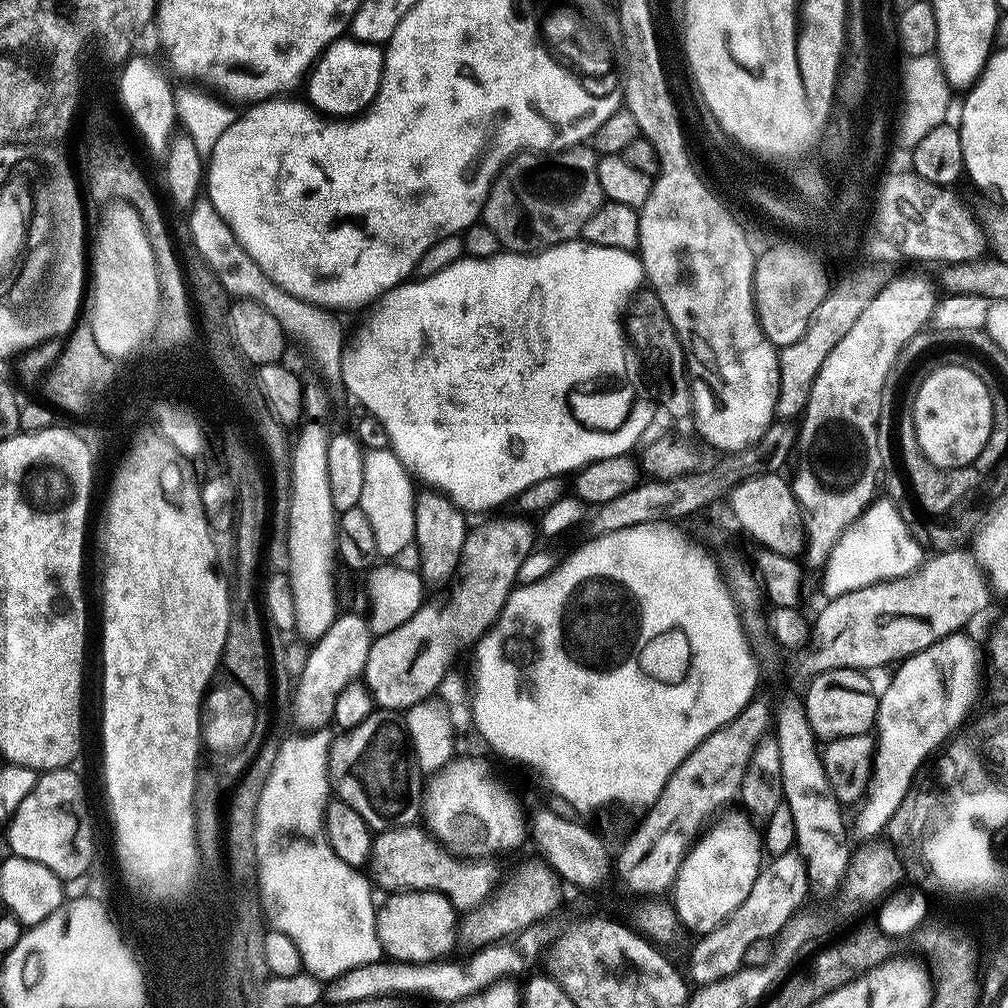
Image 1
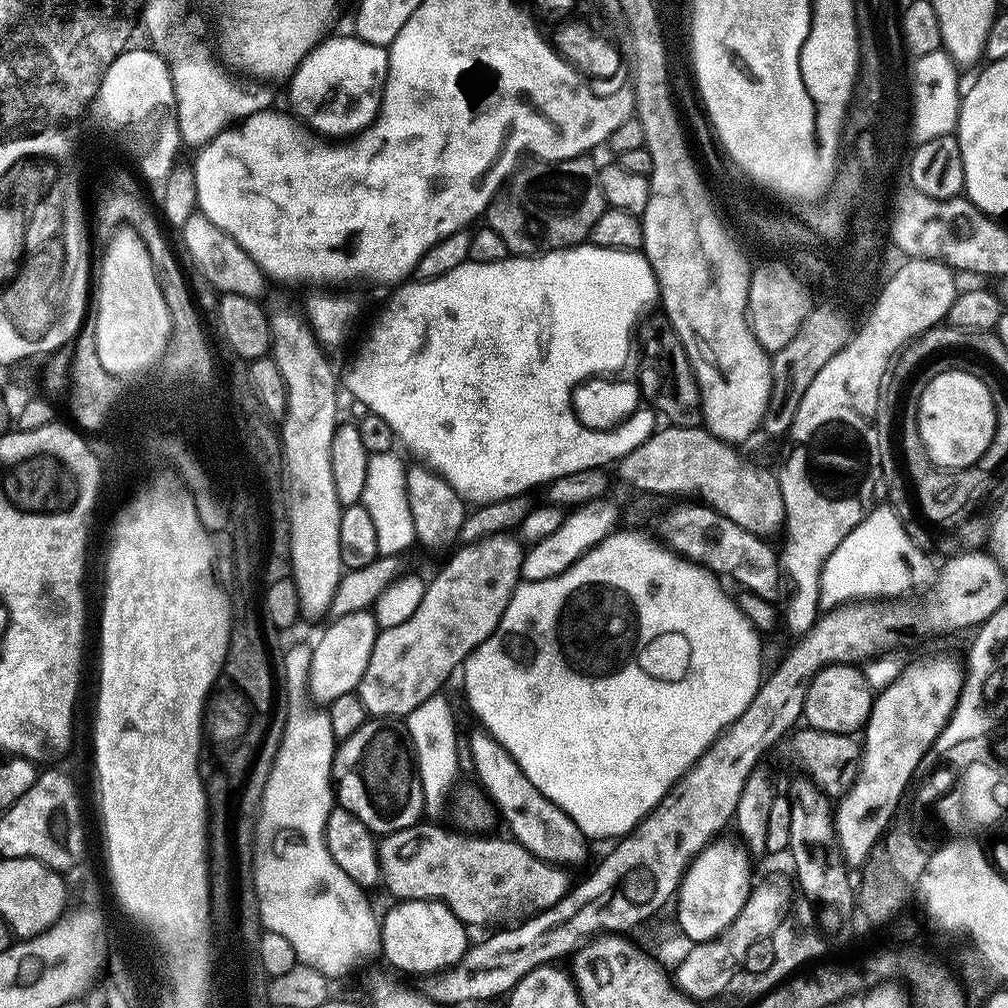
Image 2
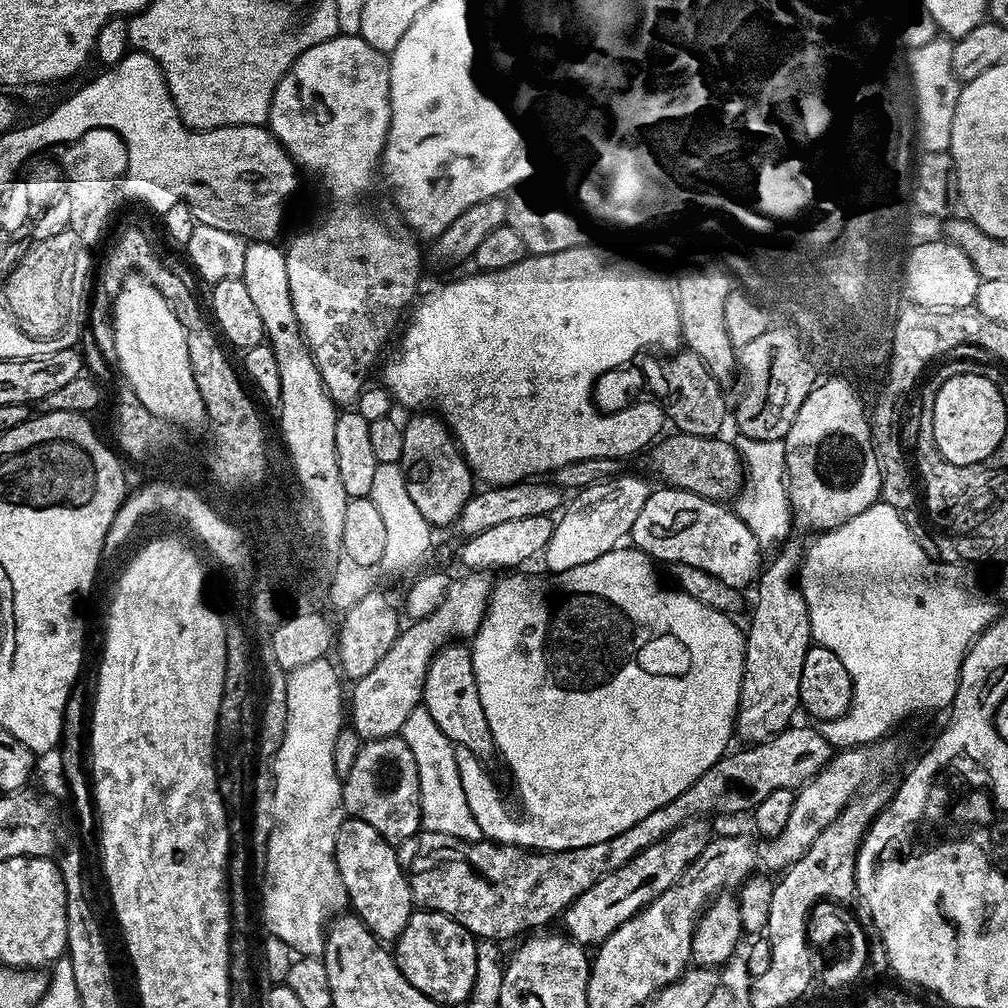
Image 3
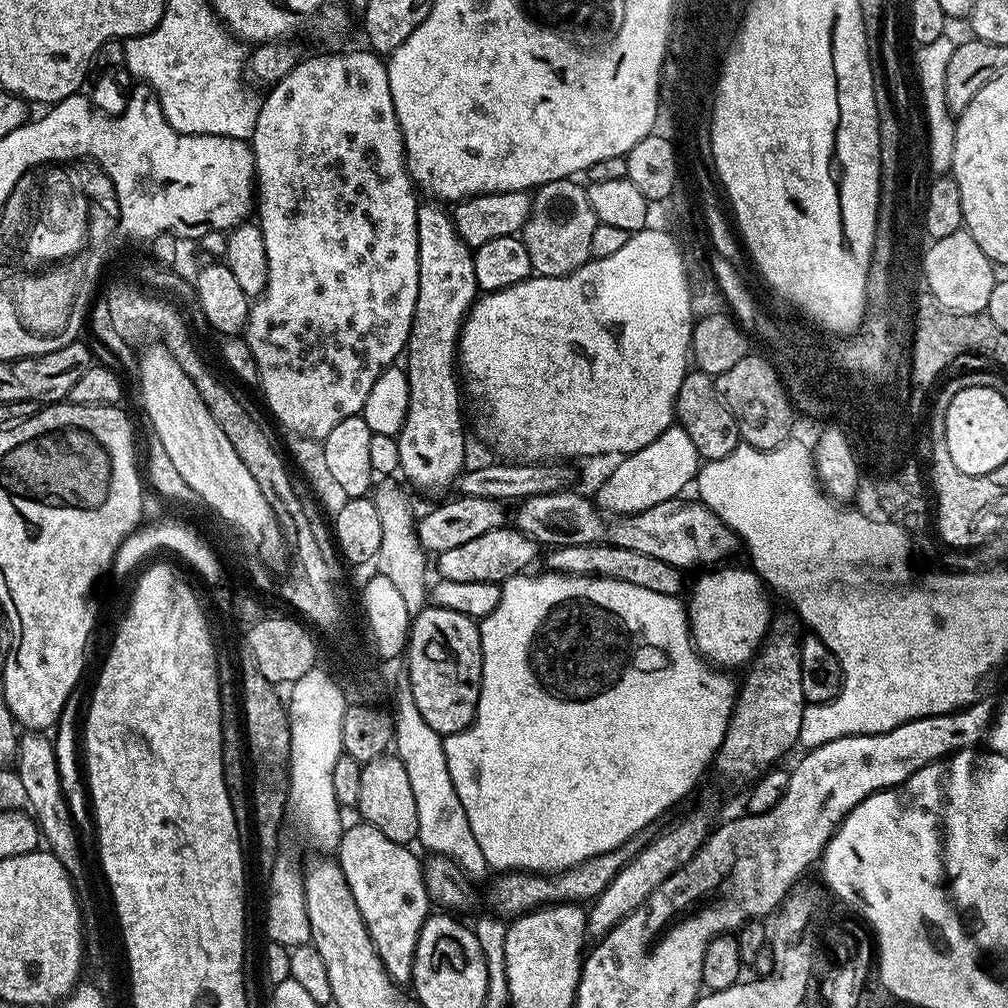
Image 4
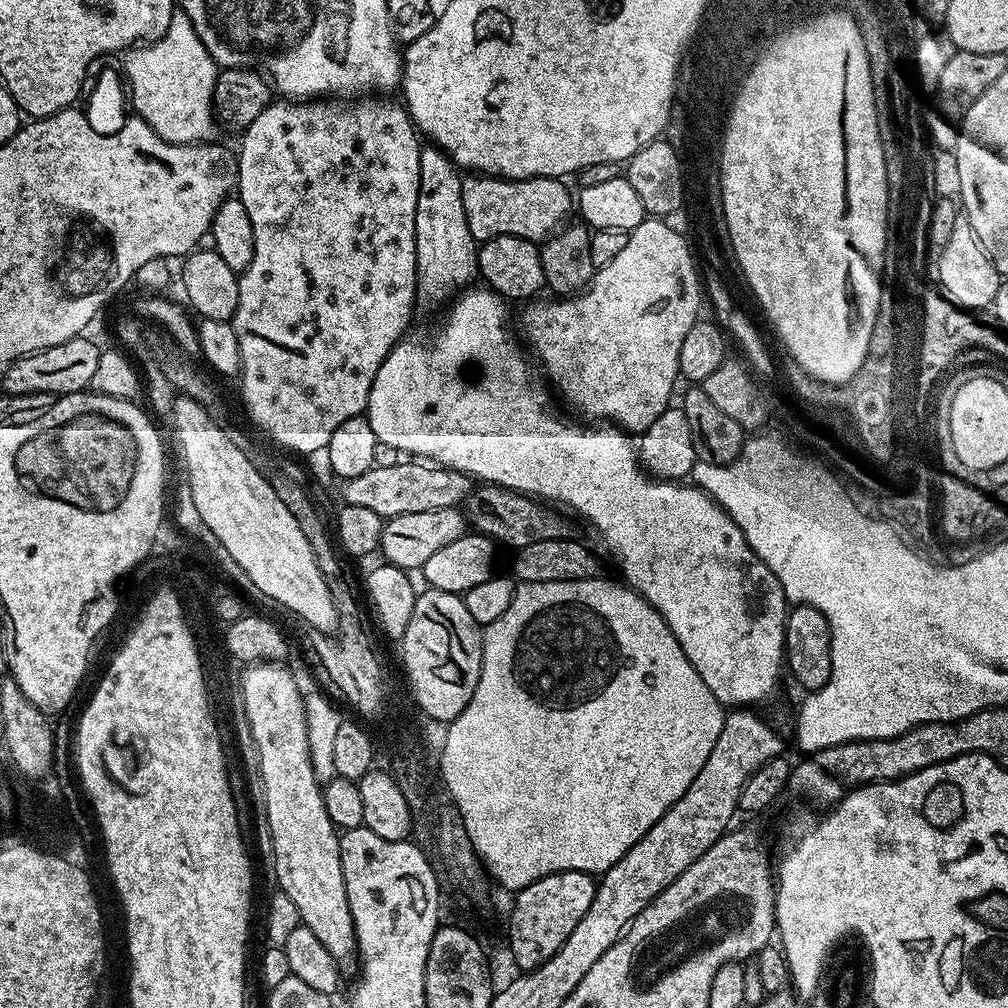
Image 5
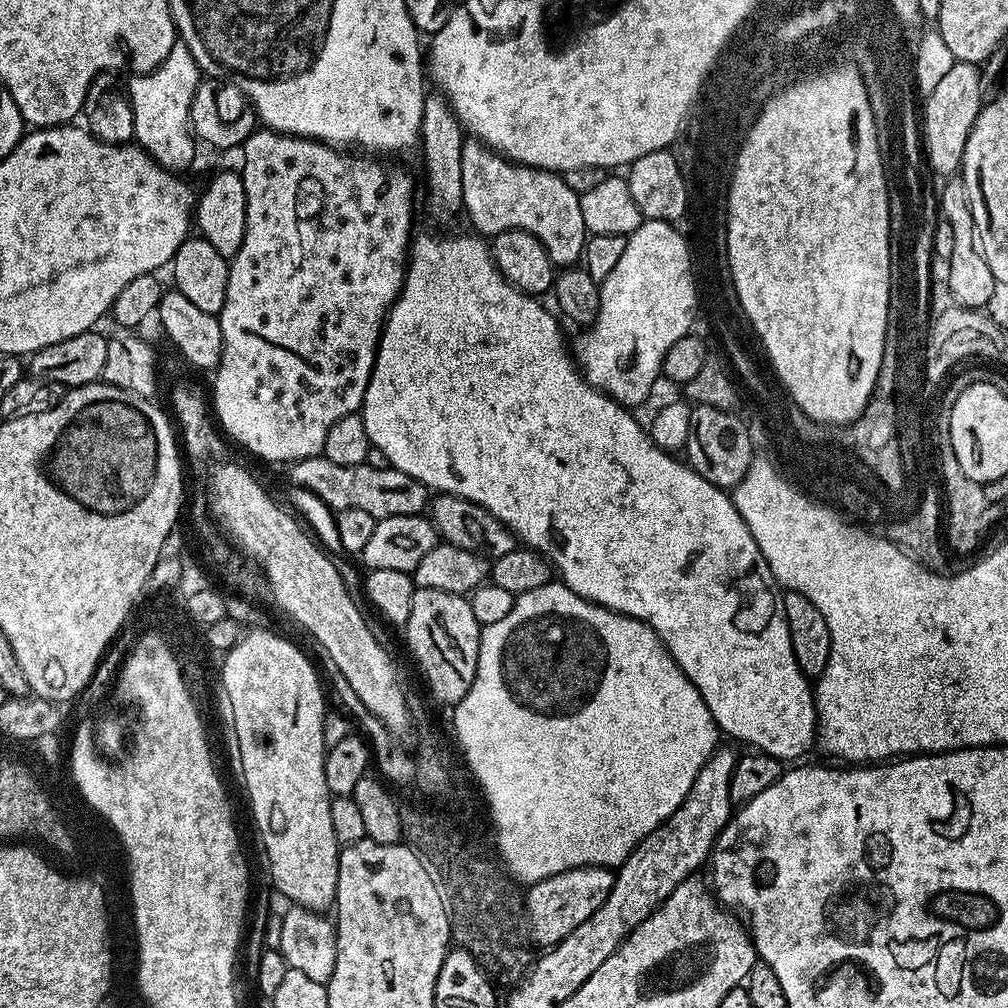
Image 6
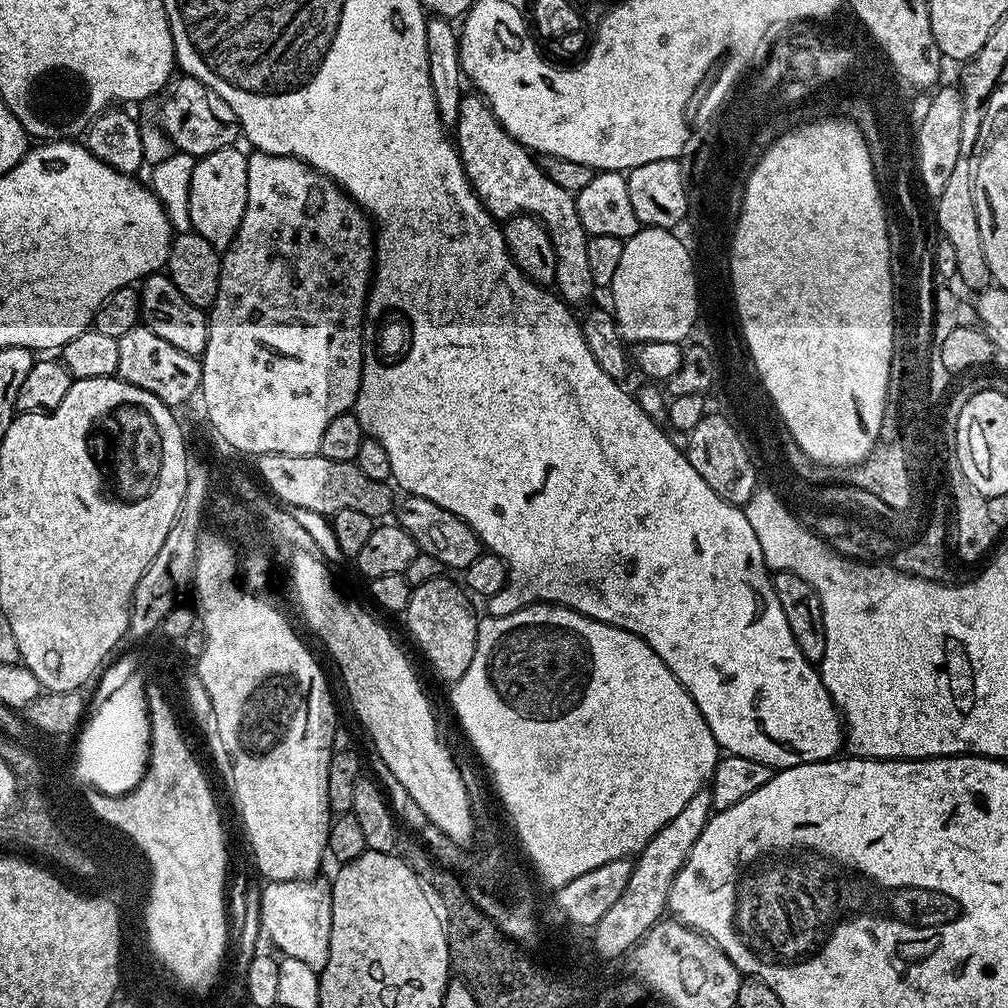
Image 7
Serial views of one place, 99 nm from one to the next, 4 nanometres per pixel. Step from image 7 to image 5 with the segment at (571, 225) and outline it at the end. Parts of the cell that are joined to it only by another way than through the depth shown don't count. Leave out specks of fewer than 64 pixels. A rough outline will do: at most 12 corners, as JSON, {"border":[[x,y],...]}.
{"border":[[465,175],[477,242],[543,242],[573,215],[555,176]]}

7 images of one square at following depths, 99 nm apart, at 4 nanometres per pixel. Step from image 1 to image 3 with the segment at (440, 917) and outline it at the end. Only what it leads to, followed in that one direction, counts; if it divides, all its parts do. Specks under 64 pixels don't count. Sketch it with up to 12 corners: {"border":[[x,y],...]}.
{"border":[[420,910],[394,959],[410,986],[460,1006],[477,937]]}

